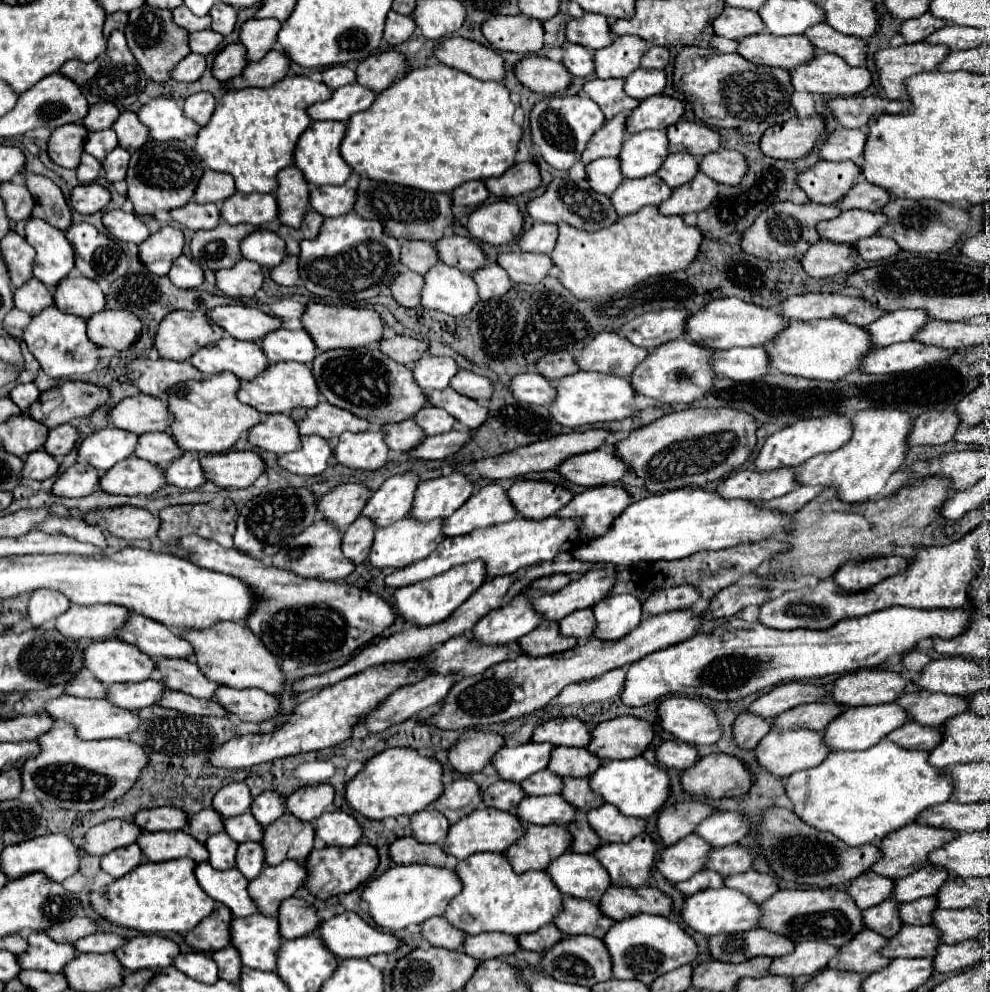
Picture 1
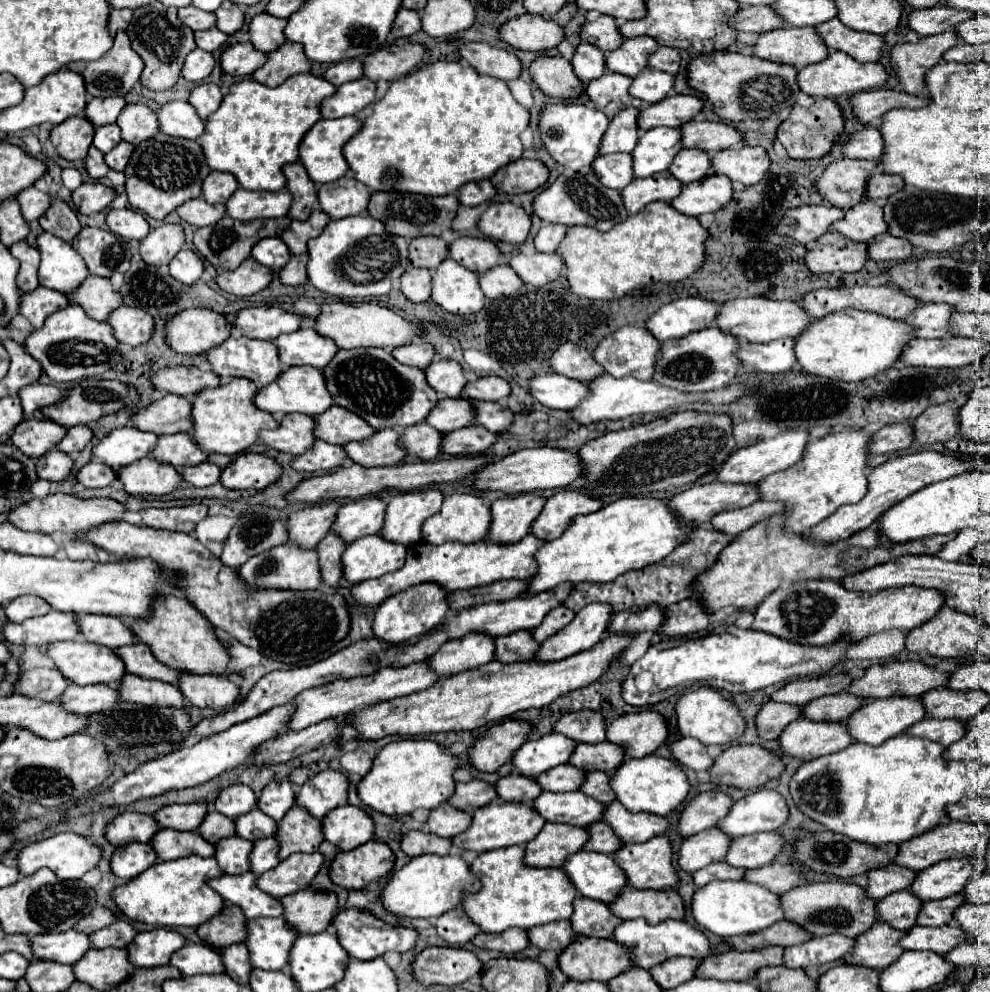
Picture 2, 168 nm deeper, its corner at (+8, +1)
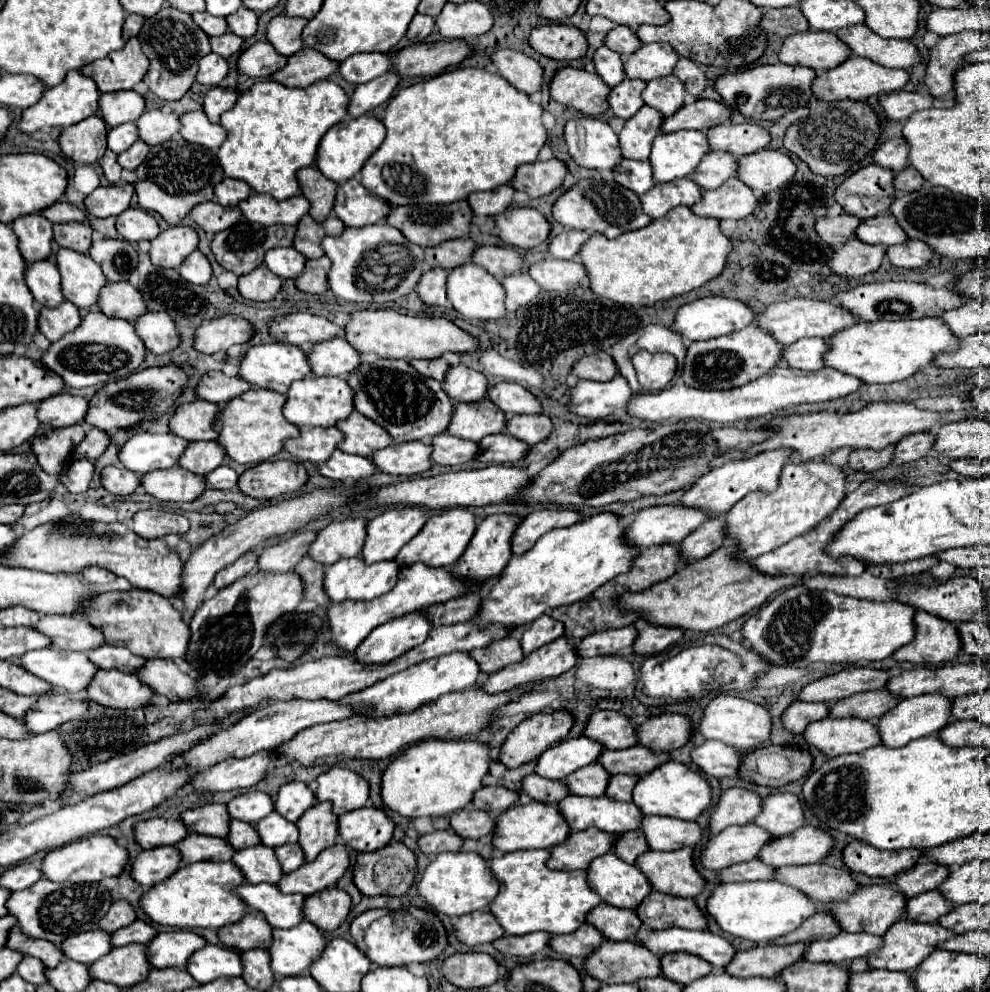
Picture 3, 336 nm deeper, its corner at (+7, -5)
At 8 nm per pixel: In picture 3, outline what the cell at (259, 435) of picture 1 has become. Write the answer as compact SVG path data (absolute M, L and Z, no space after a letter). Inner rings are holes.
M303 426L299 430L301 430L299 436L285 440L283 448L289 454L293 454L297 460L303 460L303 462L321 464L321 462L329 460L337 442L341 442L341 438L343 438L343 434L337 428Z

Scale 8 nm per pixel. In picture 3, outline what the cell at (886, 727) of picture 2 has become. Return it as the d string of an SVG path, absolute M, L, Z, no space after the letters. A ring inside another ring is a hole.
M925 694L925 696L905 698L895 708L885 712L885 716L881 716L881 720L877 722L877 730L881 734L881 744L887 748L901 748L915 738L935 734L949 722L949 716L951 716L951 700L947 700L945 696Z

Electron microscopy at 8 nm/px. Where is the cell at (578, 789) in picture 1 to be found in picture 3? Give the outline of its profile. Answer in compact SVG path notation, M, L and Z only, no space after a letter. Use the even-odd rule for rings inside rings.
M625 774L611 776L609 784L607 784L607 790L605 790L605 796L611 798L611 800L615 800L615 796L617 796L617 800L629 802L635 782L637 782L637 776L625 776Z

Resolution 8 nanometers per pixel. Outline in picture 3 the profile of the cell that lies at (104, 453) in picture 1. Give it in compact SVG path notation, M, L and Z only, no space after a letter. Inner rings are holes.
M135 434L117 452L119 462L137 474L151 472L147 468L171 468L177 464L179 454L185 450L187 440L173 434Z

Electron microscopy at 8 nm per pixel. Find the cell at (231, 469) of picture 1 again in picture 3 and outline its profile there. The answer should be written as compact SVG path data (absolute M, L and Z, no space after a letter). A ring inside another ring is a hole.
M267 460L239 476L239 490L247 496L269 500L299 490L307 480L305 468L289 460Z

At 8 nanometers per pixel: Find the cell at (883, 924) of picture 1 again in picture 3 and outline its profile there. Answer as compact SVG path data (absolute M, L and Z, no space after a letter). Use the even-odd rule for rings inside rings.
M923 892L919 896L913 896L905 904L905 920L911 922L937 922L939 916L949 912L953 906L947 904L939 892Z

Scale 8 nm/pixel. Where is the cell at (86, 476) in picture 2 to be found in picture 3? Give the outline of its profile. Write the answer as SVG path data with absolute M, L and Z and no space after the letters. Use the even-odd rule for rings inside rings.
M105 466L101 470L101 484L111 494L127 496L139 486L139 474L119 468L119 466Z

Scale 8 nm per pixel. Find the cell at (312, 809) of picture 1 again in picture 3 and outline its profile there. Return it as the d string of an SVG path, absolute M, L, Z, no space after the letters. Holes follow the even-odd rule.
M333 766L317 778L315 798L317 802L331 802L333 814L341 816L349 810L357 810L367 804L369 784L359 774L347 768Z

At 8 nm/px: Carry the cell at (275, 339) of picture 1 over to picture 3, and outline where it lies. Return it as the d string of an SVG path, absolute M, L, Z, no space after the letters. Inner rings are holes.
M345 338L323 340L307 350L307 362L315 376L341 376L345 378L361 362L361 354L349 346Z

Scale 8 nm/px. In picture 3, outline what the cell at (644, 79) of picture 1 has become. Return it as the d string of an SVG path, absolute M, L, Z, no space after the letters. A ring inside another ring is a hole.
M665 76L647 82L641 96L647 106L657 108L659 112L663 112L663 116L671 116L683 104L683 92L685 88L675 76Z

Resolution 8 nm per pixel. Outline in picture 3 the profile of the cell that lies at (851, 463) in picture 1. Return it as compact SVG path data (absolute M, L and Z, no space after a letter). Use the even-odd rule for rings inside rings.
M825 458L809 462L787 462L781 472L781 480L775 492L751 492L745 500L737 502L725 514L727 538L735 538L739 546L739 558L751 560L765 552L779 548L781 544L803 536L811 528L829 518L845 498L847 474L843 468L829 464Z

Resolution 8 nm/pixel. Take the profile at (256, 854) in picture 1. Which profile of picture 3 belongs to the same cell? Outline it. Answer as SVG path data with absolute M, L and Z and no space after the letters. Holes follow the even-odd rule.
M283 844L283 846L277 846L275 848L275 856L281 864L281 870L287 874L287 872L293 872L295 868L299 868L303 864L303 852L299 848L299 844Z

